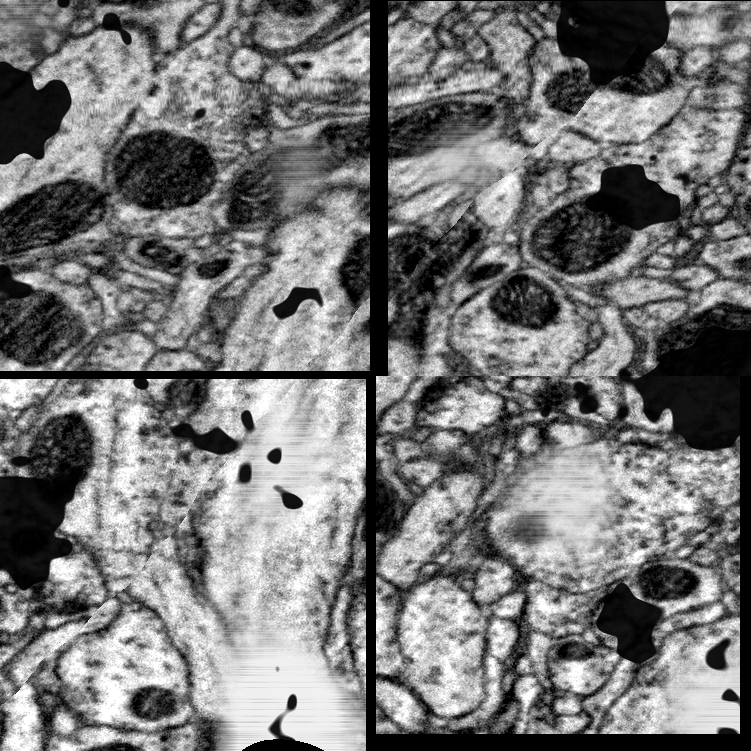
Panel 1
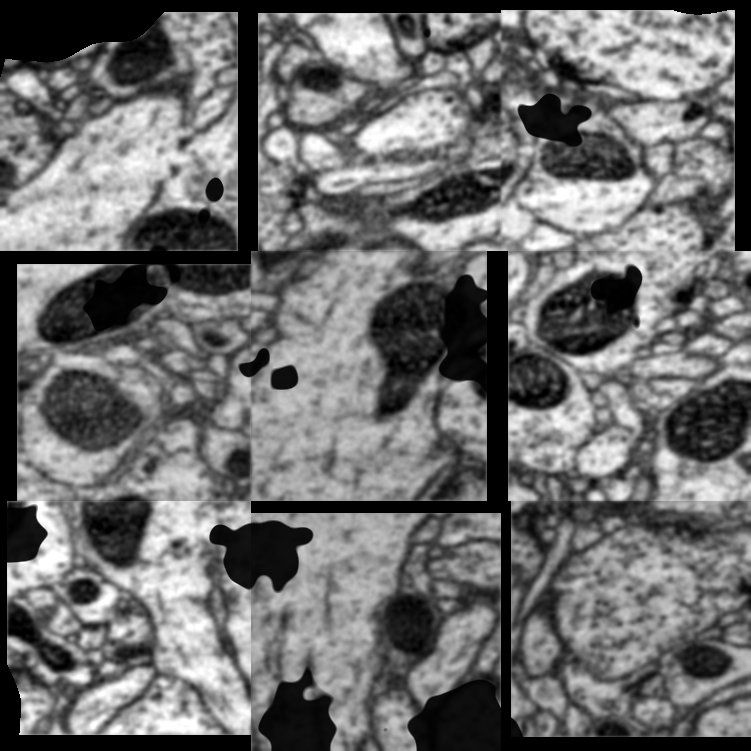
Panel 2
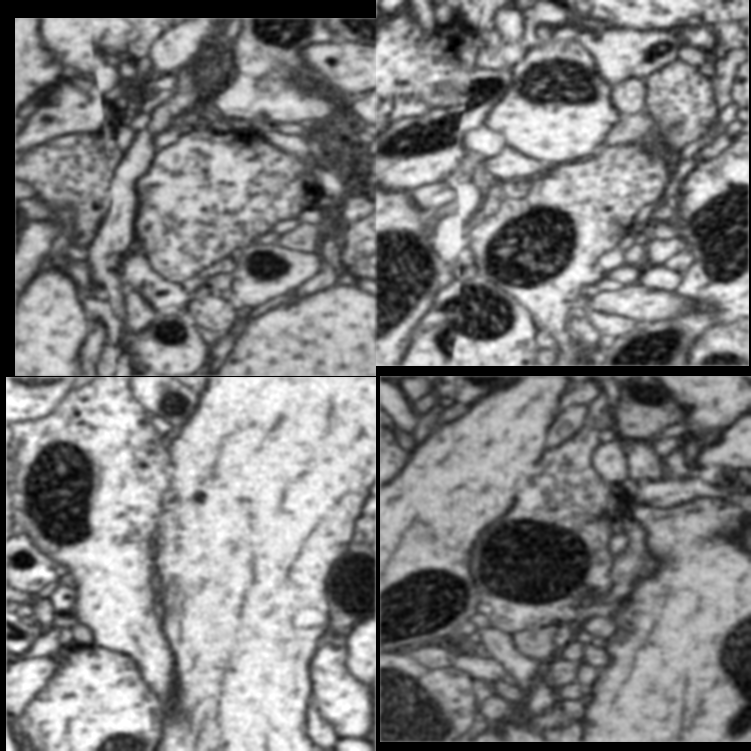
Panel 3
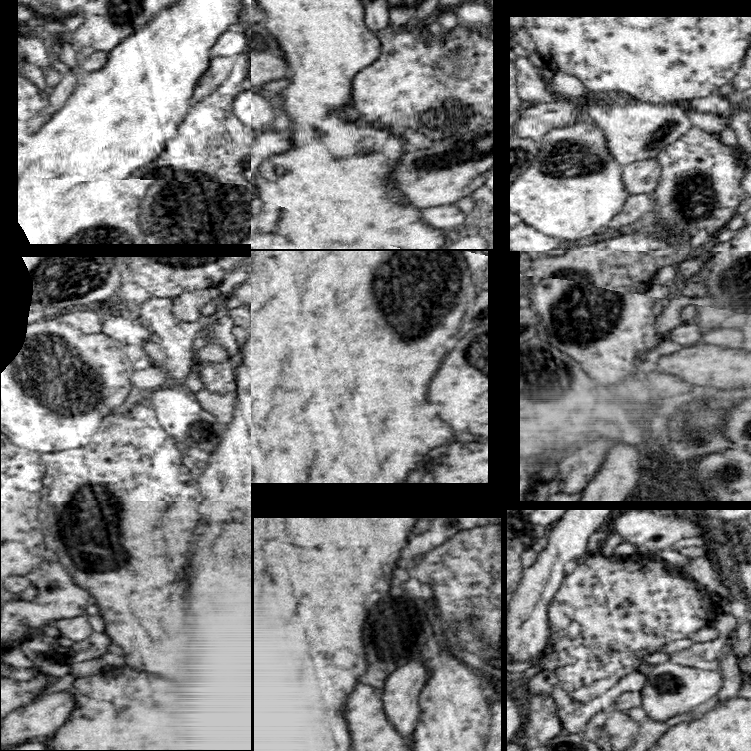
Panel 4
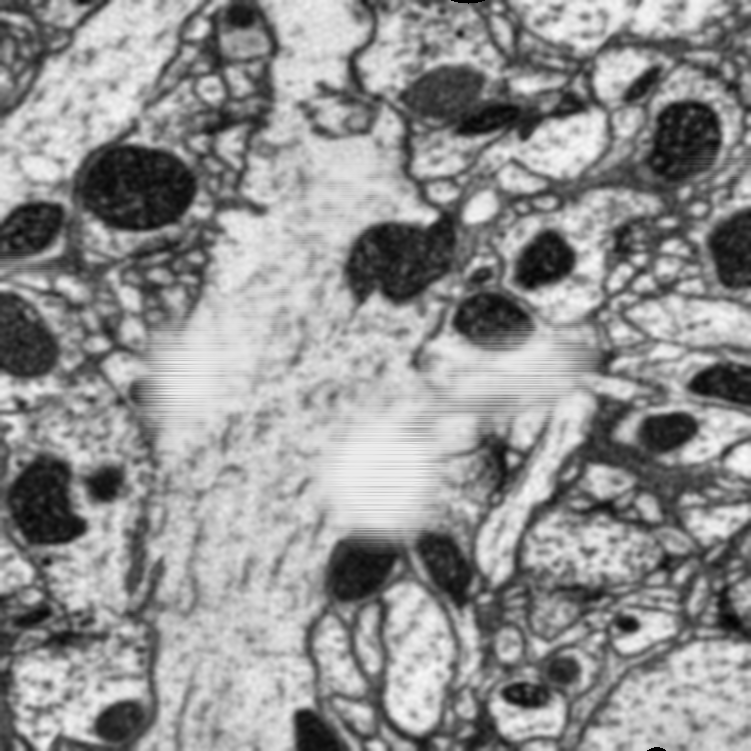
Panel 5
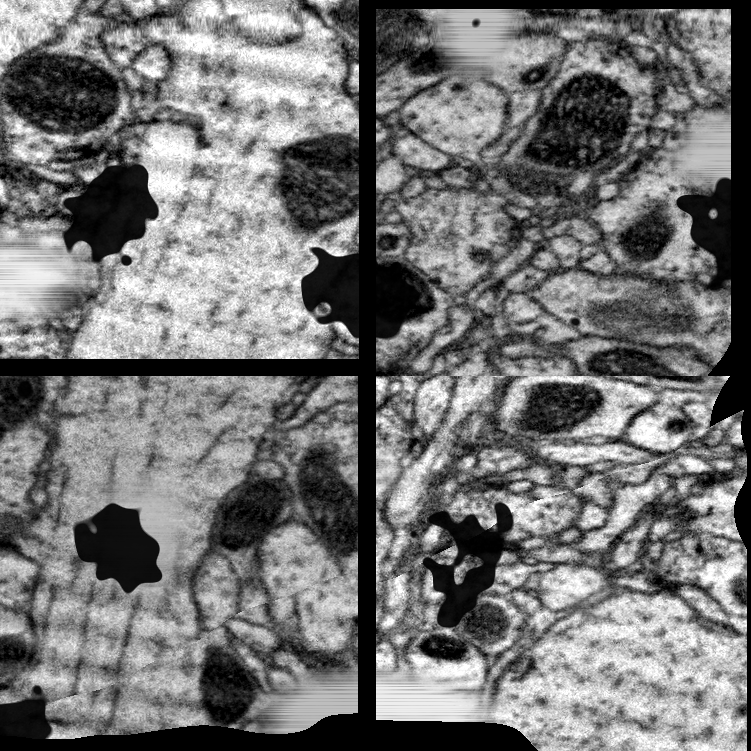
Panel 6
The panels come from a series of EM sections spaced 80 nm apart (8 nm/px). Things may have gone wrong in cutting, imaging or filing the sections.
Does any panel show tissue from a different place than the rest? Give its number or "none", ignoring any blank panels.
none

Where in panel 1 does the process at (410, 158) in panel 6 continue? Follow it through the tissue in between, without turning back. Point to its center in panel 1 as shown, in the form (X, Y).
(572, 148)

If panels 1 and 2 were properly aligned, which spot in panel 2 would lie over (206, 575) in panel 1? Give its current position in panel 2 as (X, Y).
(241, 646)

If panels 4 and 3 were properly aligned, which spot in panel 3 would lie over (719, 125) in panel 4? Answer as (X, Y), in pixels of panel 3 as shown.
(701, 52)

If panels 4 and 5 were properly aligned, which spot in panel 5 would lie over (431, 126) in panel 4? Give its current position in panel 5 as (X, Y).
(422, 106)

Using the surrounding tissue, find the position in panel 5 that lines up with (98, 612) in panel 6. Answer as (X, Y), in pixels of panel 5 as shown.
(213, 673)

